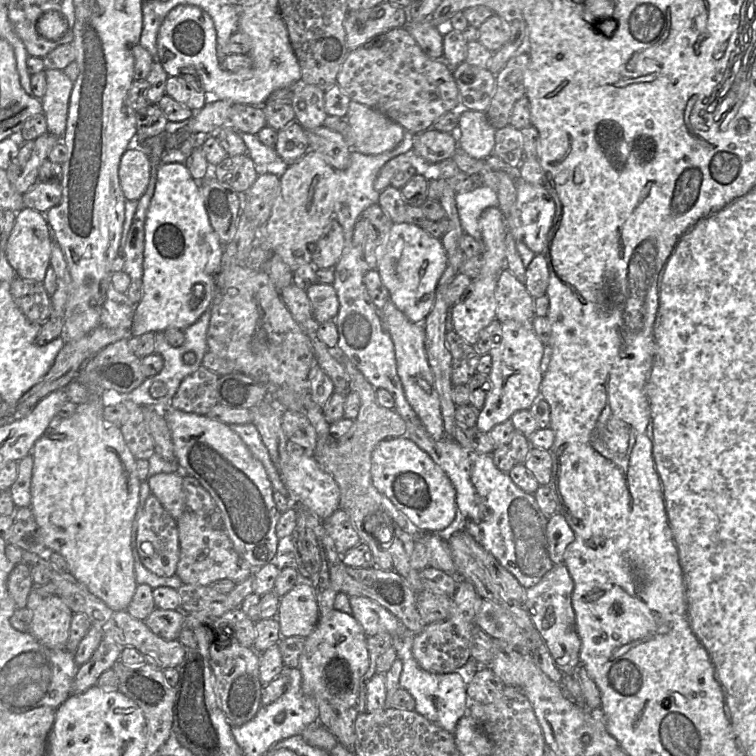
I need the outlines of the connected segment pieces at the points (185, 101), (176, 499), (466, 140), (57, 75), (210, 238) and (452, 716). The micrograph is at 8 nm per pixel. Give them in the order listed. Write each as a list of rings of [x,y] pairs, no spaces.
[[[192,74],[168,76],[165,94],[192,112],[199,111],[206,103],[206,93]]]
[[[158,473],[148,477],[151,493],[166,511],[177,520],[187,509],[183,490],[183,473]]]
[[[460,109],[459,113],[459,148],[477,160],[492,156],[496,129],[490,124],[486,113],[468,109]]]
[[[45,69],[46,91],[41,99],[48,132],[62,138],[67,124],[68,108],[74,82],[63,70]]]
[[[143,149],[144,152],[150,158],[150,162],[153,162],[157,167],[157,180],[155,185],[155,190],[153,197],[150,202],[149,209],[147,211],[146,220],[145,220],[145,238],[144,238],[144,253],[143,253],[143,275],[142,275],[142,297],[141,300],[135,307],[133,324],[130,330],[130,334],[136,337],[141,336],[147,332],[164,332],[168,328],[176,328],[184,331],[187,327],[195,323],[205,312],[203,307],[201,307],[201,302],[196,308],[191,308],[190,301],[193,297],[193,287],[195,284],[202,284],[205,288],[204,296],[206,296],[206,292],[212,294],[212,299],[216,293],[216,285],[215,285],[215,275],[220,268],[221,257],[224,252],[224,245],[220,242],[219,237],[213,227],[210,224],[207,212],[205,210],[205,206],[203,203],[203,198],[199,190],[199,182],[194,180],[189,173],[189,170],[184,165],[184,163],[161,163],[161,157],[153,157],[151,152],[148,149]]]
[[[406,631],[405,634],[395,635],[392,638],[392,645],[396,650],[397,658],[402,662],[399,685],[414,698],[415,712],[421,714],[442,729],[453,733],[457,723],[468,710],[467,684],[458,672],[435,674],[423,670],[413,657],[412,646],[414,636]]]

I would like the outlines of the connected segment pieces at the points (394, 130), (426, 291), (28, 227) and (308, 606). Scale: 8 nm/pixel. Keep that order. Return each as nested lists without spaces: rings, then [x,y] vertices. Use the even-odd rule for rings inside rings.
[[[350,101],[346,120],[353,133],[353,149],[377,155],[396,148],[406,130],[383,113],[359,102]]]
[[[407,222],[393,223],[388,237],[379,251],[377,270],[388,289],[391,301],[405,316],[422,324],[431,312],[436,288],[447,267],[447,254],[441,239],[427,233],[420,226]]]
[[[27,207],[17,212],[14,227],[6,243],[6,255],[19,277],[43,282],[50,266],[52,245],[52,232],[43,213]]]
[[[310,580],[297,583],[281,597],[276,619],[282,638],[304,637],[312,633],[319,619],[319,609]]]

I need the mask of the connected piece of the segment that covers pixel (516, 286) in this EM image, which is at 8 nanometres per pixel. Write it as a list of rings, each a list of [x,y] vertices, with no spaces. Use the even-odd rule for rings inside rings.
[[[508,269],[503,270],[496,288],[497,314],[500,322],[514,320],[523,325],[532,325],[536,314],[534,298],[524,283]]]

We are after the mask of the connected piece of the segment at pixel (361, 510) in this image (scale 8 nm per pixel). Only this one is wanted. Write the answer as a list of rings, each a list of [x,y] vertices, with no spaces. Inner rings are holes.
[[[330,347],[329,352],[349,375],[351,389],[355,390],[360,397],[360,410],[353,426],[345,435],[339,438],[334,438],[331,434],[325,439],[318,437],[316,448],[311,454],[320,467],[329,473],[338,484],[340,489],[339,509],[349,515],[360,542],[369,547],[374,567],[385,571],[395,571],[392,555],[380,549],[377,542],[367,533],[364,528],[364,519],[369,512],[382,510],[391,516],[402,530],[412,530],[413,528],[408,518],[396,508],[392,501],[376,489],[371,476],[371,459],[375,447],[382,440],[406,436],[406,423],[394,408],[385,408],[378,404],[376,389],[340,348]]]

